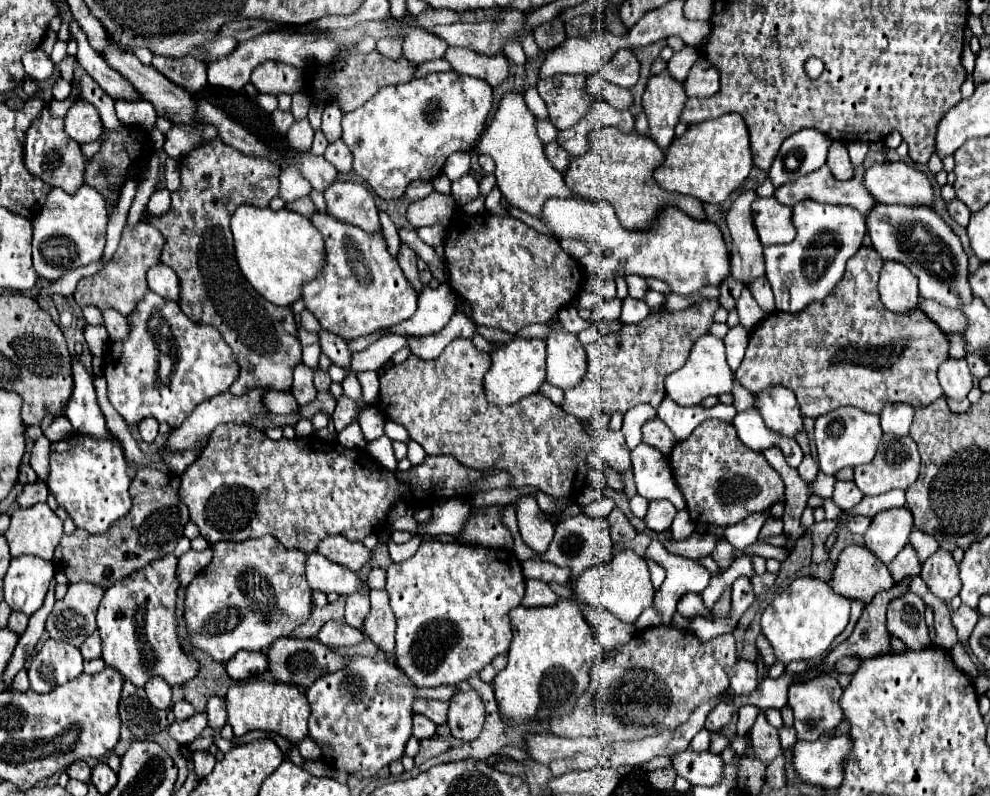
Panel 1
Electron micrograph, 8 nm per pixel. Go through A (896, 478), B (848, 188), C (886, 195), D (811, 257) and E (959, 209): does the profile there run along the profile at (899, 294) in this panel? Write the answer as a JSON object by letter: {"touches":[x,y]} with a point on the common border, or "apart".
{"A":"apart","B":"apart","C":"apart","D":"apart","E":"apart"}

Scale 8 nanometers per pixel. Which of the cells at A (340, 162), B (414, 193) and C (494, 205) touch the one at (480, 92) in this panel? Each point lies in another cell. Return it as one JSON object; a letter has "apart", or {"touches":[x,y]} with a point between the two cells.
{"A":{"touches":[350,151]},"B":{"touches":[413,181]},"C":"apart"}

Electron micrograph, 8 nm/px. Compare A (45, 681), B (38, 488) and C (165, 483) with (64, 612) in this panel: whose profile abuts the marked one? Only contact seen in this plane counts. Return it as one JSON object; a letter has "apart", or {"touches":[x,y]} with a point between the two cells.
{"A":{"touches":[65,641]},"B":"apart","C":{"touches":[89,582]}}

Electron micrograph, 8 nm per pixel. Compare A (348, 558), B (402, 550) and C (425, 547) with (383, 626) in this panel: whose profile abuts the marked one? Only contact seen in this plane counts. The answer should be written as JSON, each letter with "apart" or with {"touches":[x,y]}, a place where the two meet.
{"A":"apart","B":"apart","C":{"touches":[395,622]}}

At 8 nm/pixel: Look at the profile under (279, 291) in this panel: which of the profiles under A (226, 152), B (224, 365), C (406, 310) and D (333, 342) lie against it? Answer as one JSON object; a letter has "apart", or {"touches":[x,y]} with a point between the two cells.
{"A":{"touches":[236,260]},"B":"apart","C":{"touches":[325,255]},"D":"apart"}

